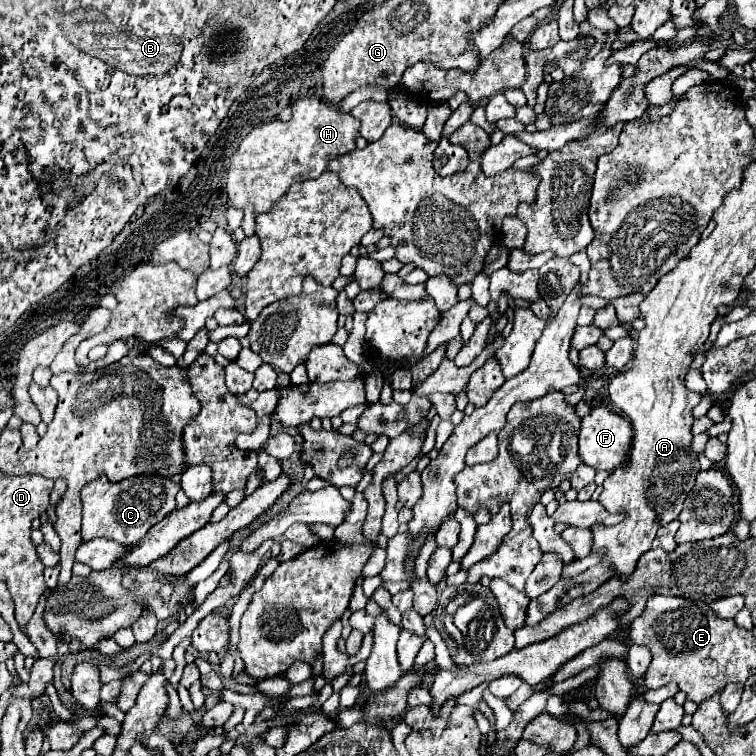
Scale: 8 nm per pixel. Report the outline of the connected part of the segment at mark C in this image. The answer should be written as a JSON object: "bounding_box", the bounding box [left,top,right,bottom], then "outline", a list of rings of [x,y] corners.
{"bounding_box":[82,475,180,547],"outline":[[[100,475],[100,479],[94,479],[82,489],[82,541],[104,537],[126,547],[140,541],[152,525],[174,511],[174,497],[178,491],[180,483],[160,475],[134,475],[132,479],[116,483],[106,475]]]}

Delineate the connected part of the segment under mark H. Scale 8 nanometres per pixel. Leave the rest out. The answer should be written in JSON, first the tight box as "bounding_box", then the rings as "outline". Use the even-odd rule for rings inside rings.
{"bounding_box":[226,99,360,215],"outline":[[[298,99],[292,105],[290,121],[270,121],[254,127],[252,133],[240,142],[228,167],[226,193],[230,205],[236,209],[250,205],[256,215],[270,211],[272,203],[278,201],[292,183],[320,177],[332,157],[356,149],[358,133],[360,121],[350,113],[340,113],[338,109],[322,103],[322,99]]]}

